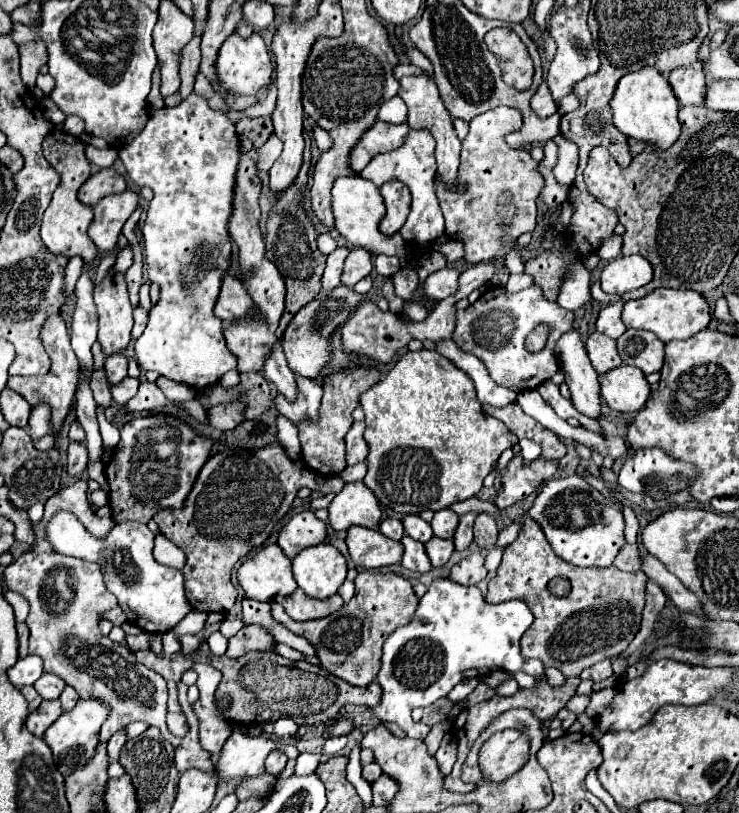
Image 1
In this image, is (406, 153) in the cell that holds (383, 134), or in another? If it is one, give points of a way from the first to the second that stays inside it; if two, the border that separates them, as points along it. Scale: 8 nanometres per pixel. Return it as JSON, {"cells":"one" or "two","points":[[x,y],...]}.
{"cells":"two","points":[[360,174],[373,156],[399,147],[400,143],[404,142],[410,128]]}

